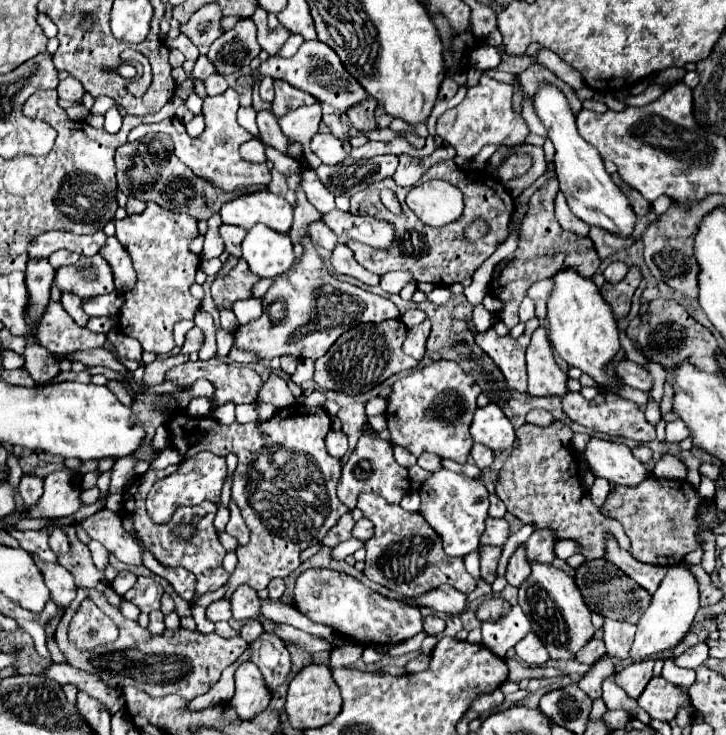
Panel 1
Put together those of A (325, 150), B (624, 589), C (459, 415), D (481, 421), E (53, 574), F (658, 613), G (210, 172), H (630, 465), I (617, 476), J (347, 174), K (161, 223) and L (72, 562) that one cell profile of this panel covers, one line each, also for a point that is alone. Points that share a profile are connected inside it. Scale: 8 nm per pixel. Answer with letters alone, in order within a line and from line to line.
A
B
C
D
E
F
G
H I
J
K
L

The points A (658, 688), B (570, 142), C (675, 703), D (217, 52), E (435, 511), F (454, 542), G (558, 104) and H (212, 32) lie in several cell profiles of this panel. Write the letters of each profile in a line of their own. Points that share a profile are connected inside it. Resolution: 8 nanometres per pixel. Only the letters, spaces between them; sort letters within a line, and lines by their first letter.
A C
B G
D
E F
H

